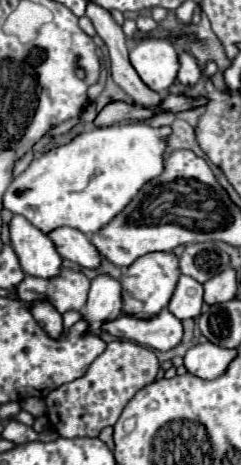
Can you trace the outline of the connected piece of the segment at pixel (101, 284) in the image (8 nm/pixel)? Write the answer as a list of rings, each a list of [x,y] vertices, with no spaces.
[[[99,275],[91,281],[89,299],[83,309],[83,321],[89,321],[89,333],[105,333],[103,323],[121,317],[121,283]]]

